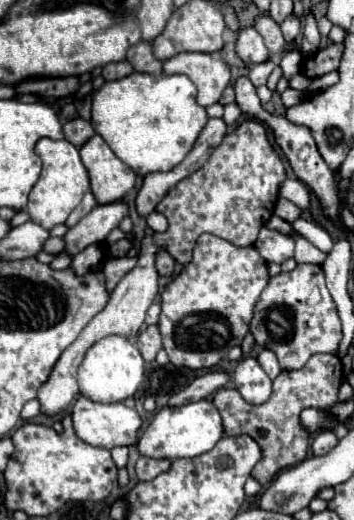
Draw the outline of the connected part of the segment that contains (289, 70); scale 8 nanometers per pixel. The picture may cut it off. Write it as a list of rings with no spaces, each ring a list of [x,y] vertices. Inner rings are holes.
[[[290,49],[288,53],[284,53],[284,57],[280,59],[280,67],[284,71],[284,75],[290,79],[294,73],[298,73],[298,67],[302,63],[302,53],[298,49]]]

